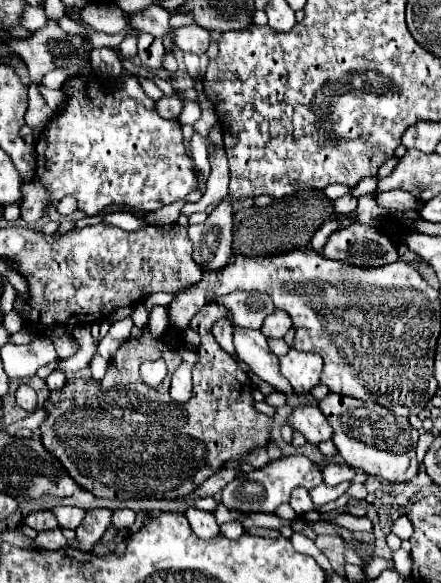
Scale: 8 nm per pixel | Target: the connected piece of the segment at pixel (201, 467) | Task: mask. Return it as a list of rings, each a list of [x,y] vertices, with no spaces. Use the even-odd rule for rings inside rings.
[[[206,303],[192,319],[192,329],[200,335],[200,345],[196,349],[198,363],[194,365],[192,371],[192,381],[194,381],[192,399],[184,405],[174,403],[168,395],[172,369],[176,369],[182,363],[180,355],[170,353],[170,349],[178,345],[178,339],[172,335],[154,339],[152,335],[144,333],[142,339],[130,339],[116,351],[114,359],[110,359],[104,379],[94,379],[94,377],[68,379],[62,389],[50,393],[50,397],[44,403],[46,419],[40,425],[42,445],[60,459],[60,463],[66,467],[72,479],[80,483],[82,489],[94,493],[96,497],[106,497],[116,501],[178,499],[200,487],[200,483],[204,483],[210,475],[222,469],[224,463],[242,461],[244,455],[252,453],[258,447],[268,445],[274,419],[254,409],[254,397],[252,397],[254,387],[248,373],[236,367],[234,359],[212,337],[212,325],[220,317],[226,317],[226,307],[218,303]],[[154,359],[164,359],[168,363],[168,377],[162,381],[158,389],[148,389],[142,383],[138,369],[144,361],[154,361]]]

